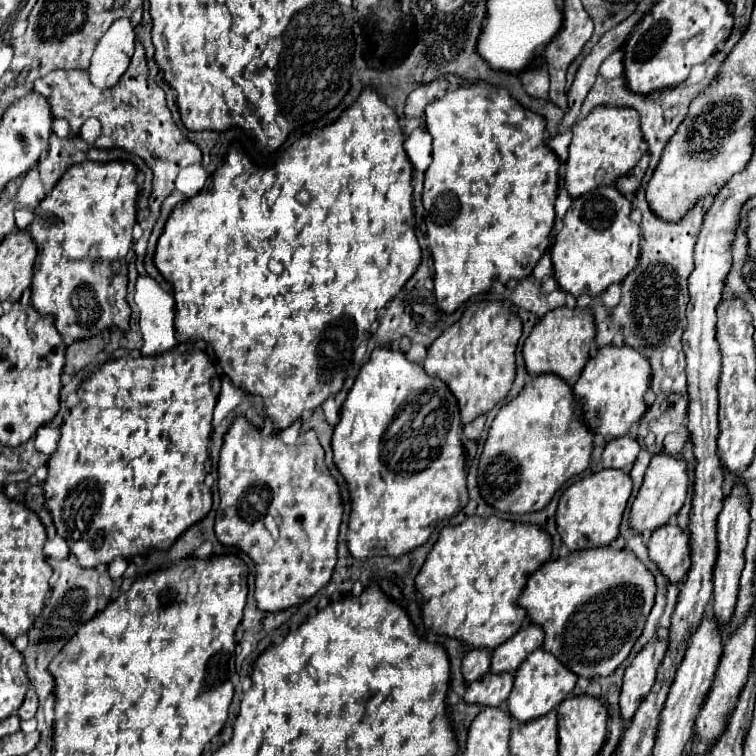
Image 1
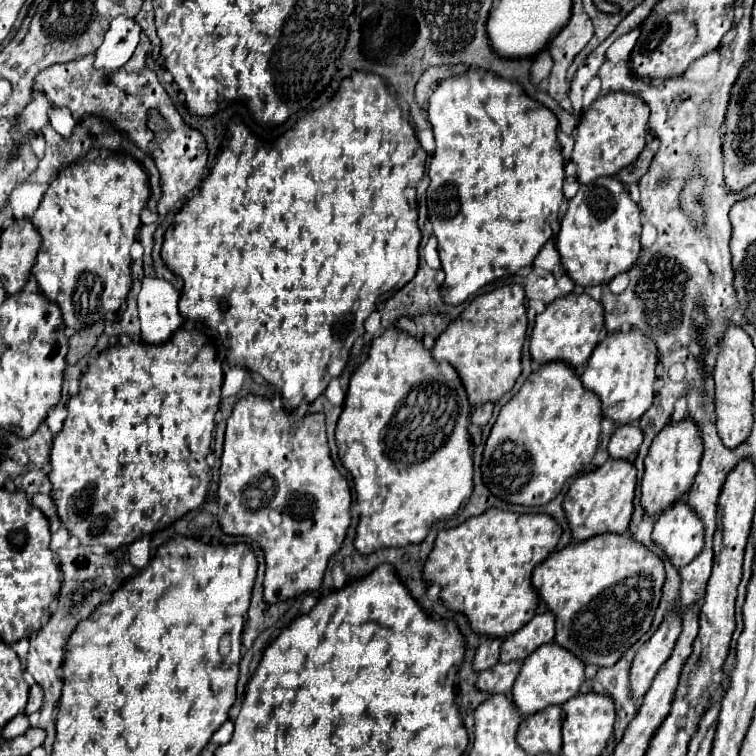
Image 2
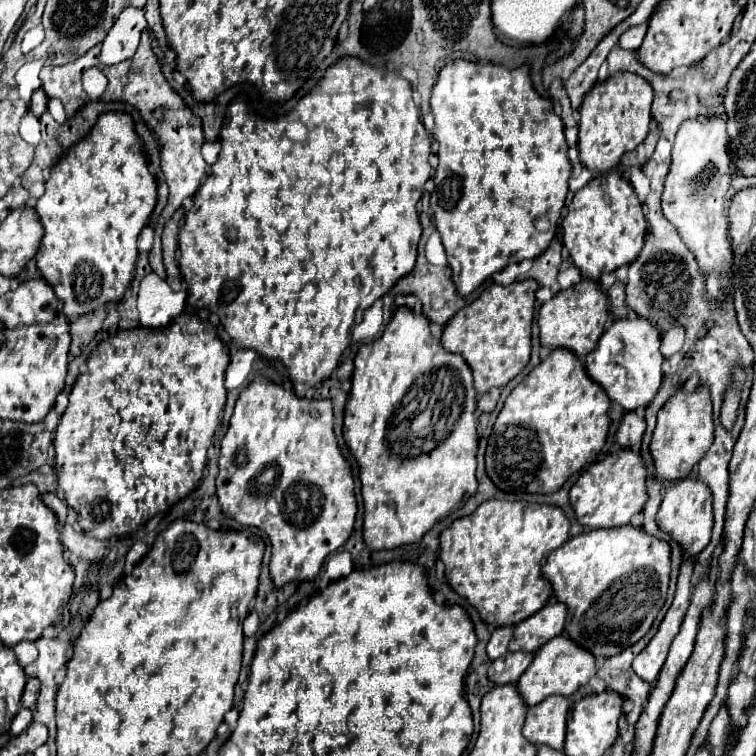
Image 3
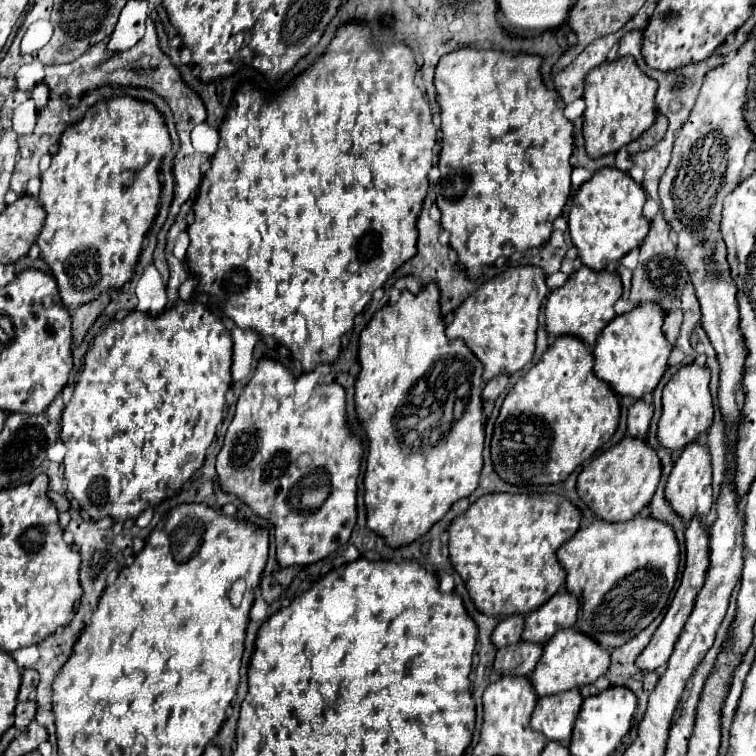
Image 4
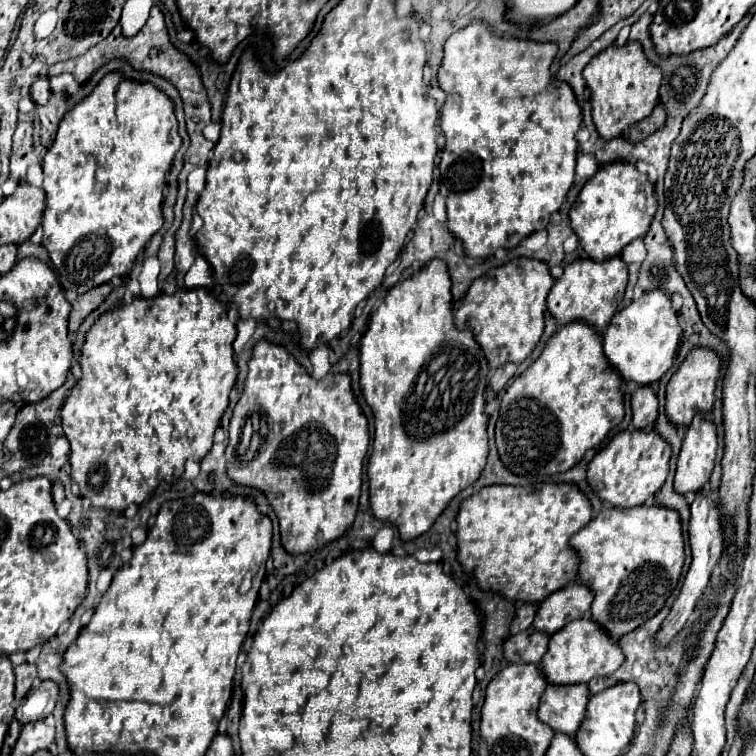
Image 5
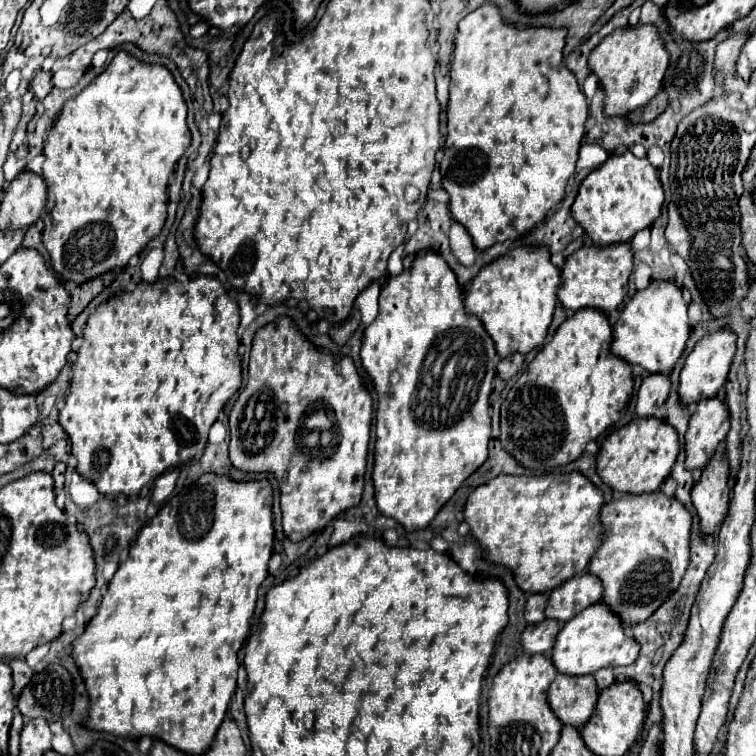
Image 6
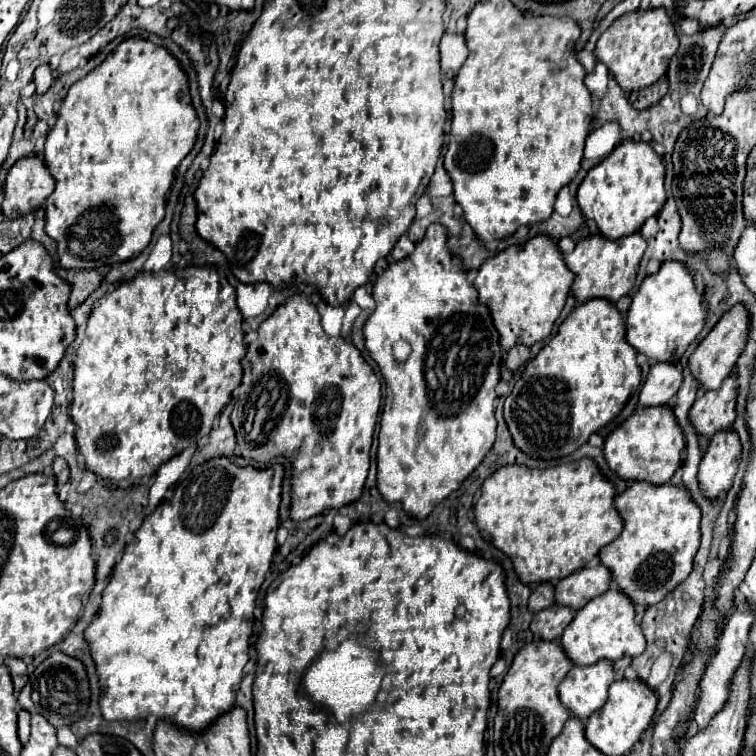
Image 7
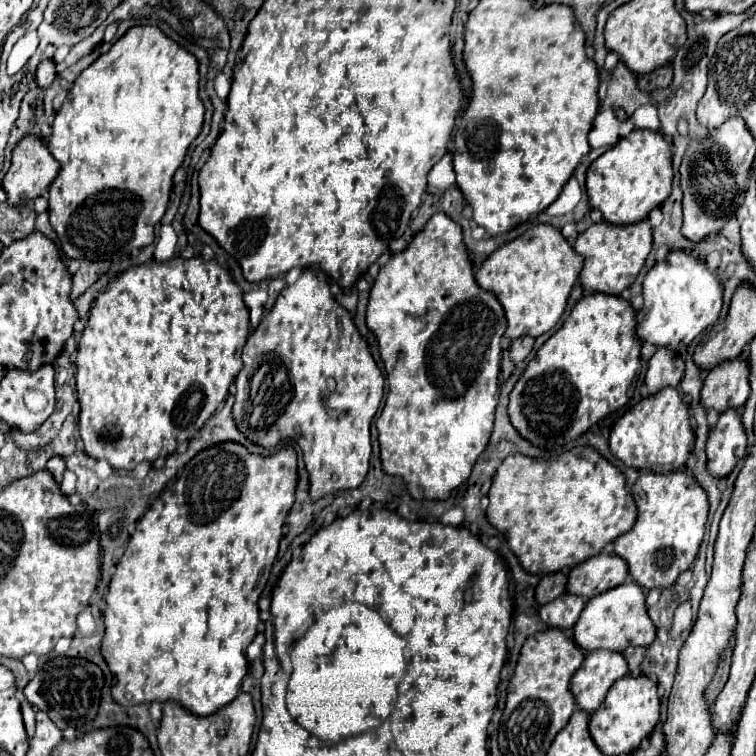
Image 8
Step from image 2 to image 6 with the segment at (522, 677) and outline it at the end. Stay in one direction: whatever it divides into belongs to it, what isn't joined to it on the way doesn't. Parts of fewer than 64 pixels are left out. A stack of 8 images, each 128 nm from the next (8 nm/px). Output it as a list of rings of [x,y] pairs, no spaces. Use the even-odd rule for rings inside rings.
[[[598,602],[596,606],[588,606],[568,624],[564,624],[552,648],[552,662],[562,674],[584,676],[608,666],[632,664],[638,654],[640,644],[626,632],[624,626],[620,626],[620,618],[616,618],[616,614],[608,614],[608,606],[604,606],[604,602]]]

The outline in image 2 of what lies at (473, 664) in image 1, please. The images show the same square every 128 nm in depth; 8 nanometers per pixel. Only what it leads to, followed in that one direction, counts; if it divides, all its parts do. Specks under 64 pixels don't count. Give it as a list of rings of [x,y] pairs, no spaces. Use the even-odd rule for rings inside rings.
[[[482,638],[478,652],[476,652],[476,658],[474,658],[474,670],[476,672],[488,670],[498,662],[502,642],[504,642],[504,638]]]

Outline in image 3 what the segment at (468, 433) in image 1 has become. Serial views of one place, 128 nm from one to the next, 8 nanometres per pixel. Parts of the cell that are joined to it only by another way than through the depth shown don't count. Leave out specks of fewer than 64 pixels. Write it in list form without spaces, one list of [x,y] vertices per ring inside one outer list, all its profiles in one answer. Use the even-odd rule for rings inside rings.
[[[492,388],[490,392],[486,392],[486,394],[480,396],[480,400],[478,400],[478,408],[480,408],[482,412],[492,412],[492,410],[496,408],[498,398],[500,398],[500,388]]]

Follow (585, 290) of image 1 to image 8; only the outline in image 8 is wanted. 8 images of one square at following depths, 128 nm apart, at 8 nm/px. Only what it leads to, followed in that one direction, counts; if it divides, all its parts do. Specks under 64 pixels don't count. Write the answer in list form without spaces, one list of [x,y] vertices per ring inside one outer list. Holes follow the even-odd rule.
[[[632,130],[626,138],[596,158],[586,172],[590,206],[598,208],[610,224],[634,224],[658,208],[672,192],[672,146],[662,132]]]

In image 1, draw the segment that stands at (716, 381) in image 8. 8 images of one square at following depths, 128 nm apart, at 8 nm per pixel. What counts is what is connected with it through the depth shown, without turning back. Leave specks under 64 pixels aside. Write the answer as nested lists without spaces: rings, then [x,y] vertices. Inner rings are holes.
[[[676,522],[660,526],[660,530],[652,532],[648,540],[650,560],[656,562],[670,582],[680,582],[688,574],[690,550],[690,534],[676,526]]]

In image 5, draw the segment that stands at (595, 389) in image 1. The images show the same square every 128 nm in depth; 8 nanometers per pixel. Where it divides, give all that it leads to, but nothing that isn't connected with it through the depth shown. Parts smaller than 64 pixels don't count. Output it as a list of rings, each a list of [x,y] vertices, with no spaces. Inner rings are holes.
[[[648,290],[638,300],[632,300],[624,310],[616,312],[608,330],[604,332],[604,354],[612,368],[616,368],[624,380],[632,380],[636,384],[652,384],[658,382],[674,364],[678,346],[682,338],[680,314],[672,308],[672,300],[662,290]]]

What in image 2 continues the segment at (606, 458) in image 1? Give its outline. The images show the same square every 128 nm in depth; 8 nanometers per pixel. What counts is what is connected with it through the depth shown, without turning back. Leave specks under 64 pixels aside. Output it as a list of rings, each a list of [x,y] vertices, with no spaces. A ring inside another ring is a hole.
[[[636,424],[618,426],[610,438],[608,452],[612,458],[632,458],[640,448],[642,438],[644,438],[644,434]]]

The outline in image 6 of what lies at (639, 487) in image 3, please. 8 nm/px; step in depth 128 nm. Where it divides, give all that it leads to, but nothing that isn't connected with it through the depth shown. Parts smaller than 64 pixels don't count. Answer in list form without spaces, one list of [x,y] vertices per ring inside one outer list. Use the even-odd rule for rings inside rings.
[[[634,418],[626,426],[614,430],[602,442],[600,452],[596,456],[598,474],[610,488],[624,494],[656,492],[668,478],[678,452],[680,452],[680,444],[676,438],[676,430],[672,430],[668,422],[660,418]]]

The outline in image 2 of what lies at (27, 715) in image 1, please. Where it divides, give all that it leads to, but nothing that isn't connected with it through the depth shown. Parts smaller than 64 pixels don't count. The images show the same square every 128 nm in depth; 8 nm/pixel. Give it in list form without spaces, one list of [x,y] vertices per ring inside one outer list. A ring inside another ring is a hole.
[[[32,684],[32,686],[30,686],[30,698],[28,698],[26,714],[32,714],[32,712],[40,710],[40,706],[42,706],[42,700],[44,700],[44,696],[42,696],[42,690],[40,690],[40,686],[38,686],[38,684]]]

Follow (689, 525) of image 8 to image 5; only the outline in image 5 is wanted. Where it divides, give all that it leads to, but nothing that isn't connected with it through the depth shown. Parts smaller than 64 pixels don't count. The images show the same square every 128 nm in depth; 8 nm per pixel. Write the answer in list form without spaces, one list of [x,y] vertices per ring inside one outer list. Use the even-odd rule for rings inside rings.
[[[660,504],[620,510],[604,506],[584,530],[572,536],[580,556],[580,578],[594,590],[592,618],[618,640],[656,614],[678,586],[684,566],[682,522],[676,510]]]

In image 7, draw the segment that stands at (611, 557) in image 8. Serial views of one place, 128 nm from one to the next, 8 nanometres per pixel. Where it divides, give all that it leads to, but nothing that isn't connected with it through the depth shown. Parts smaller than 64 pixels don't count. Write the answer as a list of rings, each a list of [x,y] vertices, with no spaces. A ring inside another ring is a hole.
[[[602,564],[582,568],[556,584],[556,604],[580,610],[588,600],[604,594],[612,584],[612,574]]]

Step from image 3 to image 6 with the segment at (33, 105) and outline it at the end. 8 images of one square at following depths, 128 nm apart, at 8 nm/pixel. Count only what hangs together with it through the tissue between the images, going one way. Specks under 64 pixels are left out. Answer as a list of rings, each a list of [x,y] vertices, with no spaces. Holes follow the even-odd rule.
[[[38,70],[36,76],[32,78],[30,82],[32,90],[34,90],[34,96],[38,100],[42,100],[50,90],[52,90],[52,74],[50,72],[44,72],[44,70]]]

